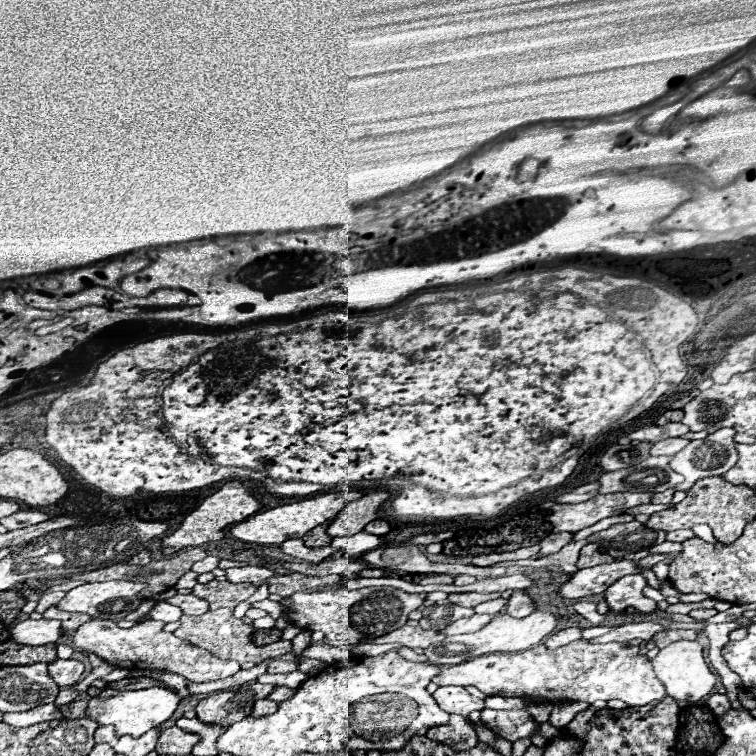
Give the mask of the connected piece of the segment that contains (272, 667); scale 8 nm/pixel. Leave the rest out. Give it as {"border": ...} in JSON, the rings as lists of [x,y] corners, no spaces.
{"border":[[[272,660],[270,664],[268,664],[268,672],[270,674],[288,674],[288,672],[294,672],[298,668],[298,664],[296,662],[284,662],[284,660]]]}

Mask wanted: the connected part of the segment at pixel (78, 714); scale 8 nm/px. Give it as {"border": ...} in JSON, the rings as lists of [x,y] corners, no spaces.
{"border":[[[82,698],[82,700],[74,700],[66,706],[62,706],[60,710],[66,718],[82,718],[82,716],[86,716],[86,706],[88,706],[88,700]]]}

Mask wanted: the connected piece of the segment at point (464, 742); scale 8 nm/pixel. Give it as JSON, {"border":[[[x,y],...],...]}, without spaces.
{"border":[[[456,714],[450,716],[450,722],[448,724],[430,728],[426,736],[430,740],[434,740],[434,742],[440,742],[440,744],[450,746],[456,752],[468,750],[468,748],[472,748],[478,742],[478,736],[476,736],[474,728],[466,722],[466,718],[456,716]]]}

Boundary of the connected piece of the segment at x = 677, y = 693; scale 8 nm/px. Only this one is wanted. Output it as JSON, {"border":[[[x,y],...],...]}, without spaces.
{"border":[[[678,640],[678,642],[668,644],[652,660],[652,666],[654,666],[656,678],[666,686],[668,696],[672,696],[680,704],[700,702],[702,698],[706,698],[712,692],[712,688],[716,684],[716,676],[710,672],[710,668],[706,666],[706,660],[702,656],[702,644],[696,640]]]}

